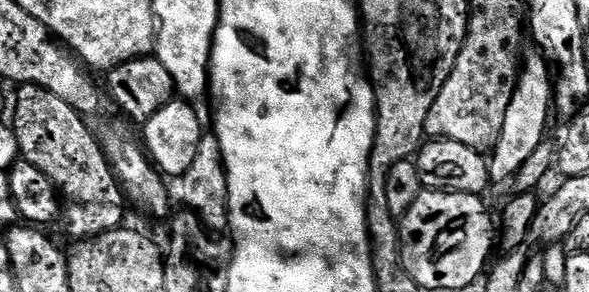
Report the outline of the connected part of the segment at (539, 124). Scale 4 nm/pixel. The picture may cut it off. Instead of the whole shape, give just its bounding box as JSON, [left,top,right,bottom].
[487,50,555,184]

